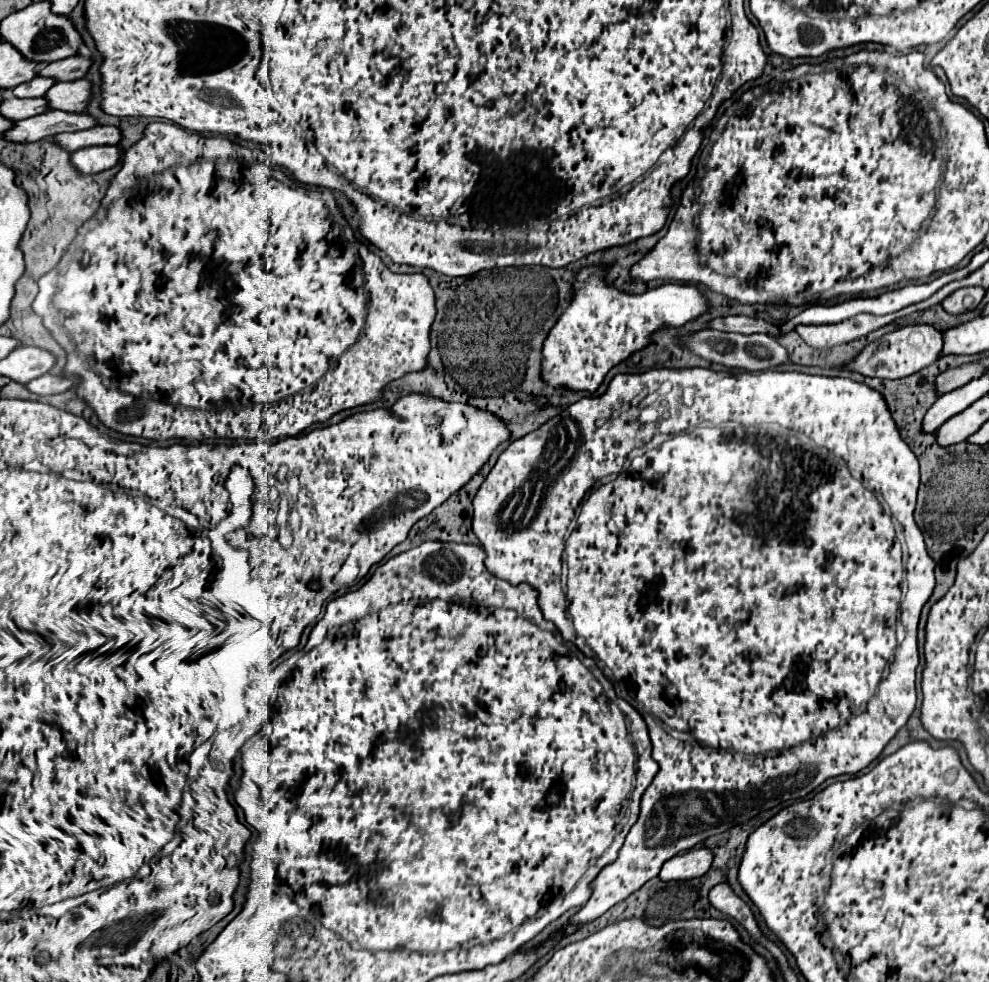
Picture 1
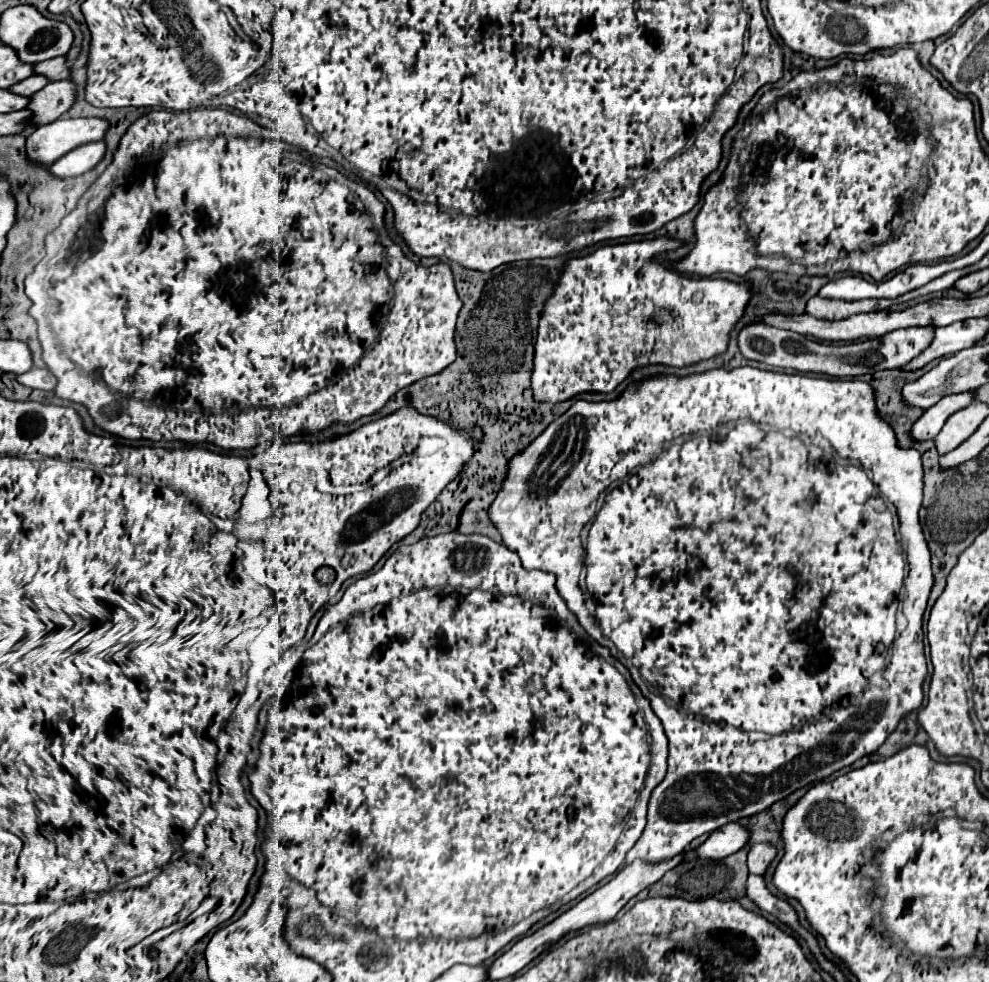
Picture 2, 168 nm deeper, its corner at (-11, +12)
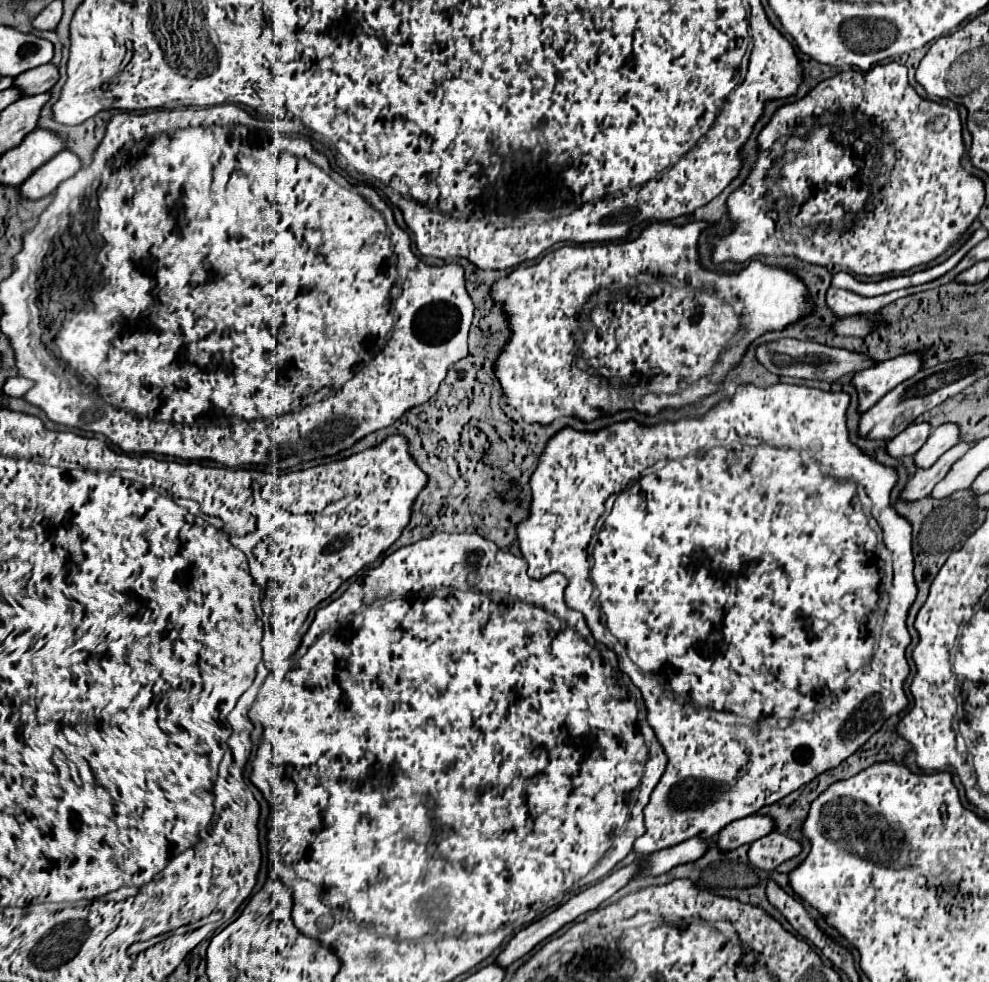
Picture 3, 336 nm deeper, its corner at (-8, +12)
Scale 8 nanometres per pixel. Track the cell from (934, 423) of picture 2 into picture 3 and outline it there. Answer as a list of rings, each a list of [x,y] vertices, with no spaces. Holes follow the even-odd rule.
[[[927,422],[911,424],[901,434],[897,434],[893,440],[889,440],[889,444],[885,446],[885,450],[893,458],[911,456],[911,454],[915,454],[925,444],[927,436],[929,436],[929,424]]]

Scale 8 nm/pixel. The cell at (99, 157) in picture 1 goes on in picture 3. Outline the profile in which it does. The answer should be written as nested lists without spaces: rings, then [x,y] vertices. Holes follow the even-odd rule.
[[[61,150],[57,156],[53,156],[49,162],[45,162],[41,168],[37,168],[21,186],[19,196],[25,200],[39,200],[55,192],[55,188],[65,182],[67,178],[75,176],[75,172],[81,168],[79,158],[69,152]]]

